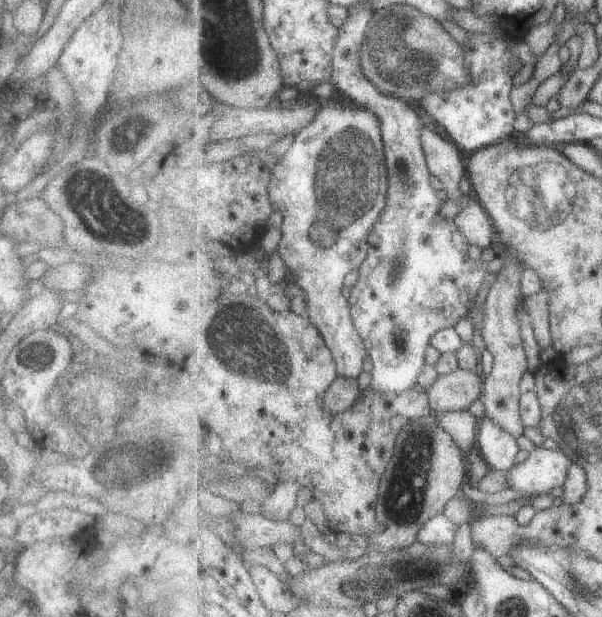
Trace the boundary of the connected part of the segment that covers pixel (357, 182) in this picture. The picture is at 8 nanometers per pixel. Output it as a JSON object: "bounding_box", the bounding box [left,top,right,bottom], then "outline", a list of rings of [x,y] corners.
{"bounding_box":[269,102,390,380],"outline":[[[334,102],[327,103],[327,106],[320,110],[317,119],[305,131],[295,136],[293,147],[278,156],[272,164],[275,163],[277,167],[272,170],[269,191],[271,199],[275,201],[275,207],[285,217],[278,251],[285,259],[296,285],[304,291],[308,304],[306,315],[323,332],[334,353],[338,363],[337,375],[358,380],[363,375],[368,351],[361,333],[355,327],[349,299],[343,295],[343,285],[345,286],[345,277],[365,263],[371,251],[371,233],[389,203],[387,197],[390,175],[383,123],[371,107],[346,109]]]}

